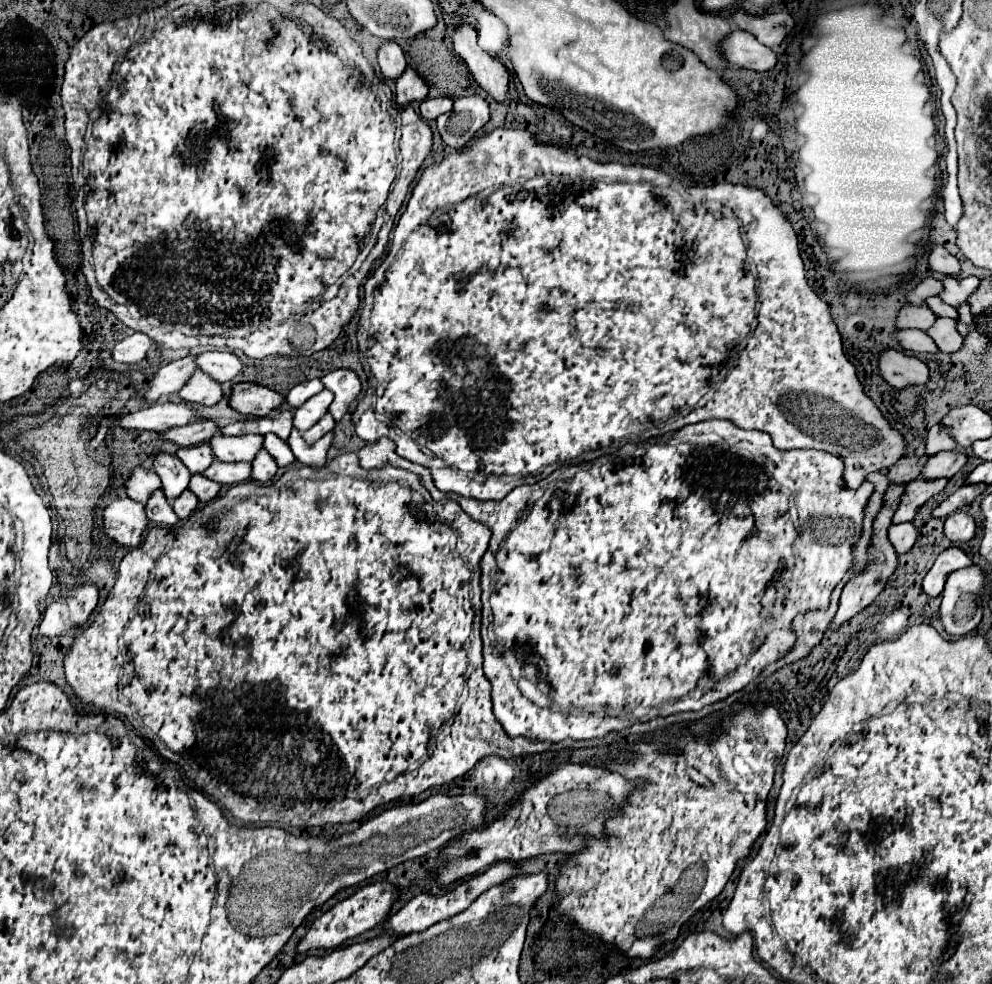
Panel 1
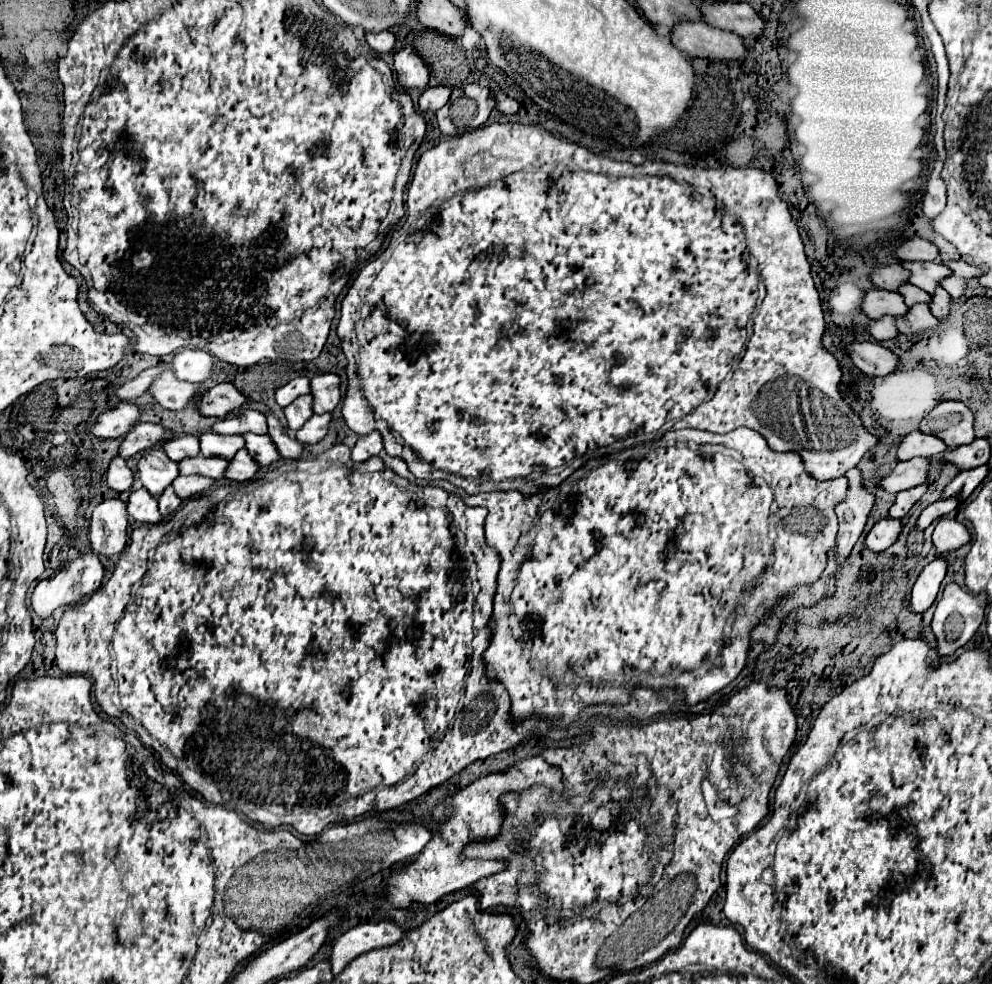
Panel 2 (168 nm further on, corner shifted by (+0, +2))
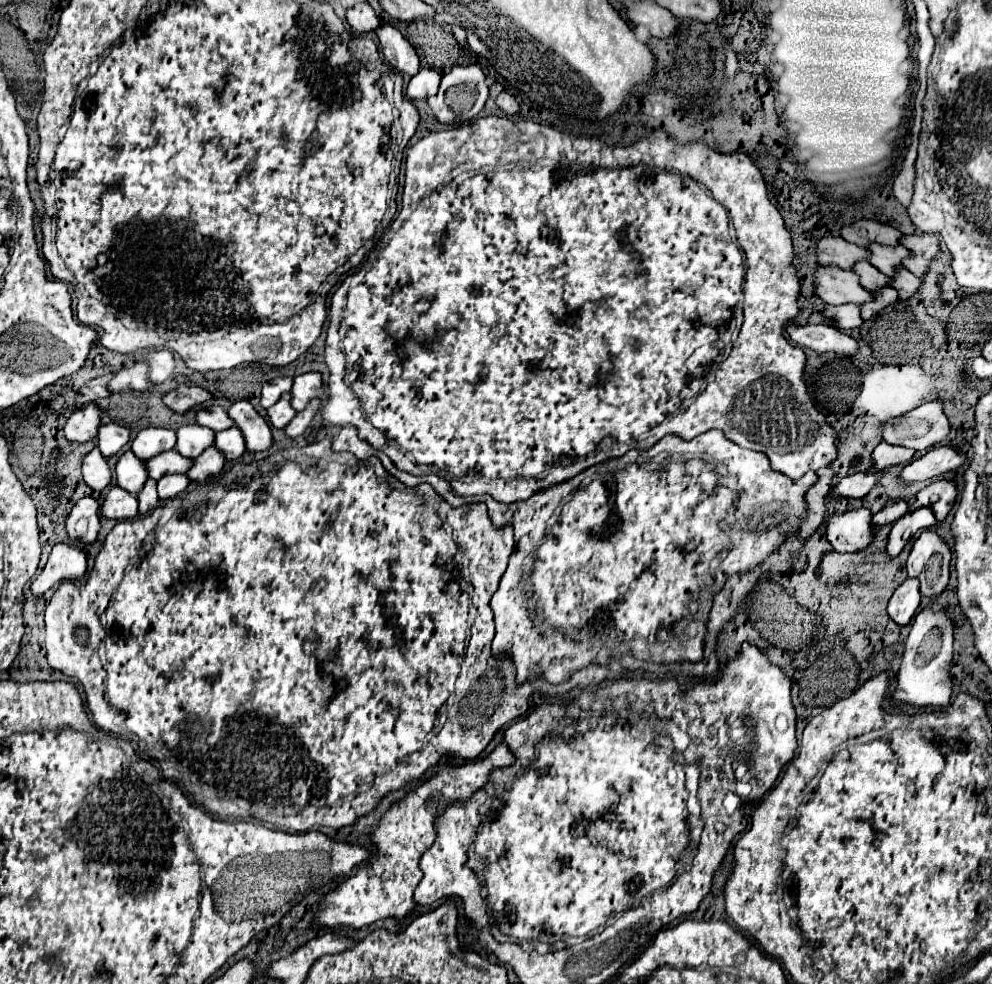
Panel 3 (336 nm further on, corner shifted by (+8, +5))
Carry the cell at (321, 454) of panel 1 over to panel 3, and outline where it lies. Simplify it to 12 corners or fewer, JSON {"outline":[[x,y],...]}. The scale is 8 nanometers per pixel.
{"outline":[[251,402],[227,412],[243,432],[249,452],[273,444],[271,426]]}

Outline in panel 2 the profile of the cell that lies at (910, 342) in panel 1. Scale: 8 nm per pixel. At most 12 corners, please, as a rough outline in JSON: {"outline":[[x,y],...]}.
{"outline":[[889,315],[871,319],[867,333],[877,341],[893,339],[897,327]]}

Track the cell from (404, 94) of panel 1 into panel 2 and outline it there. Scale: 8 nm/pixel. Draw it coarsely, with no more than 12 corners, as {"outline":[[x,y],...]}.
{"outline":[[411,47],[395,51],[401,87],[425,89],[429,69]]}

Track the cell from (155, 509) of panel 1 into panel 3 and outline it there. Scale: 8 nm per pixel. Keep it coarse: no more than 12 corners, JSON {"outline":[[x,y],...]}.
{"outline":[[115,486],[103,506],[107,518],[139,516],[139,502]]}

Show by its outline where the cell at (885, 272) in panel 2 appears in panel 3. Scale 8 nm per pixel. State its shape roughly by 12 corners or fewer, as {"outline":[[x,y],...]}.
{"outline":[[843,238],[817,242],[821,266],[853,270],[869,252]]}

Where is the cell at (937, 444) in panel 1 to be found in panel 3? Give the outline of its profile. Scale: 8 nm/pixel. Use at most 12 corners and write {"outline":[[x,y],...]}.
{"outline":[[881,442],[873,450],[873,468],[885,470],[909,462],[913,448]]}

